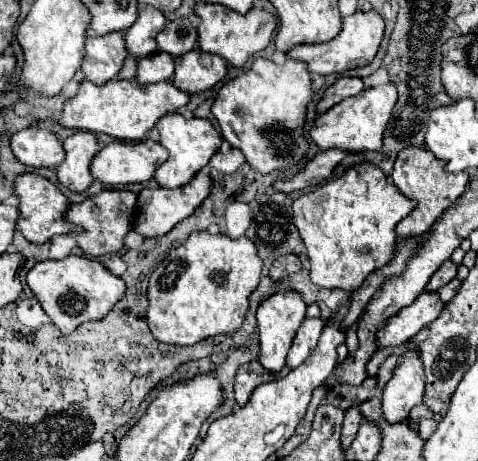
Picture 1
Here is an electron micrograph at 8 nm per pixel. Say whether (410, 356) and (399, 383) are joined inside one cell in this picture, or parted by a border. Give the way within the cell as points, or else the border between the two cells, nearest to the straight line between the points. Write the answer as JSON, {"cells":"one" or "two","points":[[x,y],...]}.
{"cells":"one","points":[[409,370]]}

